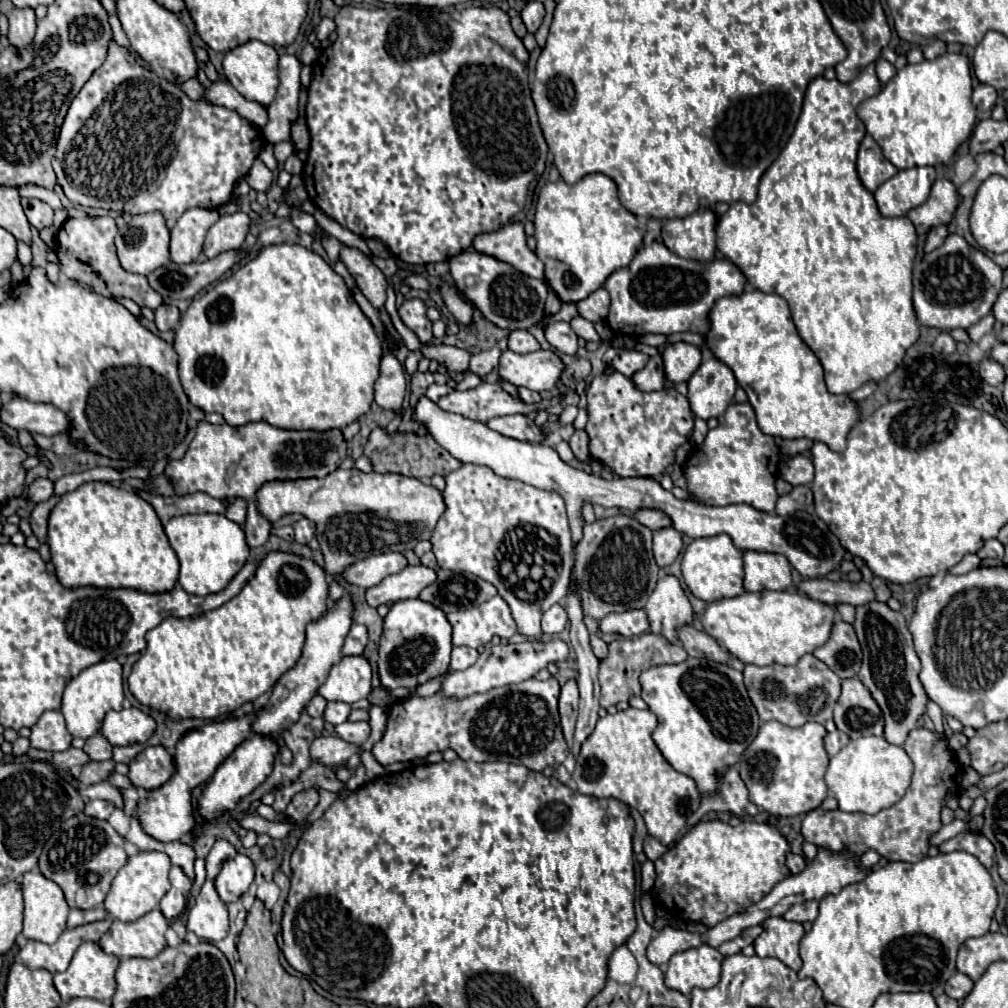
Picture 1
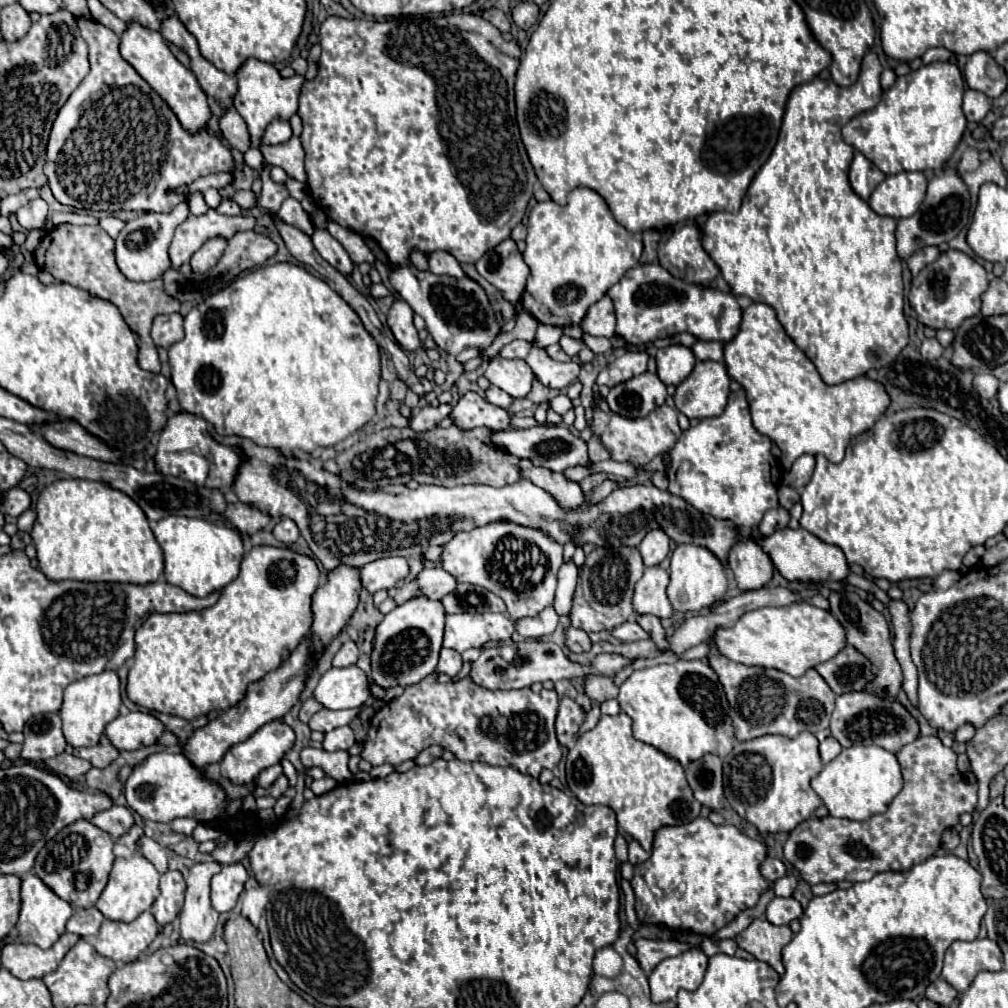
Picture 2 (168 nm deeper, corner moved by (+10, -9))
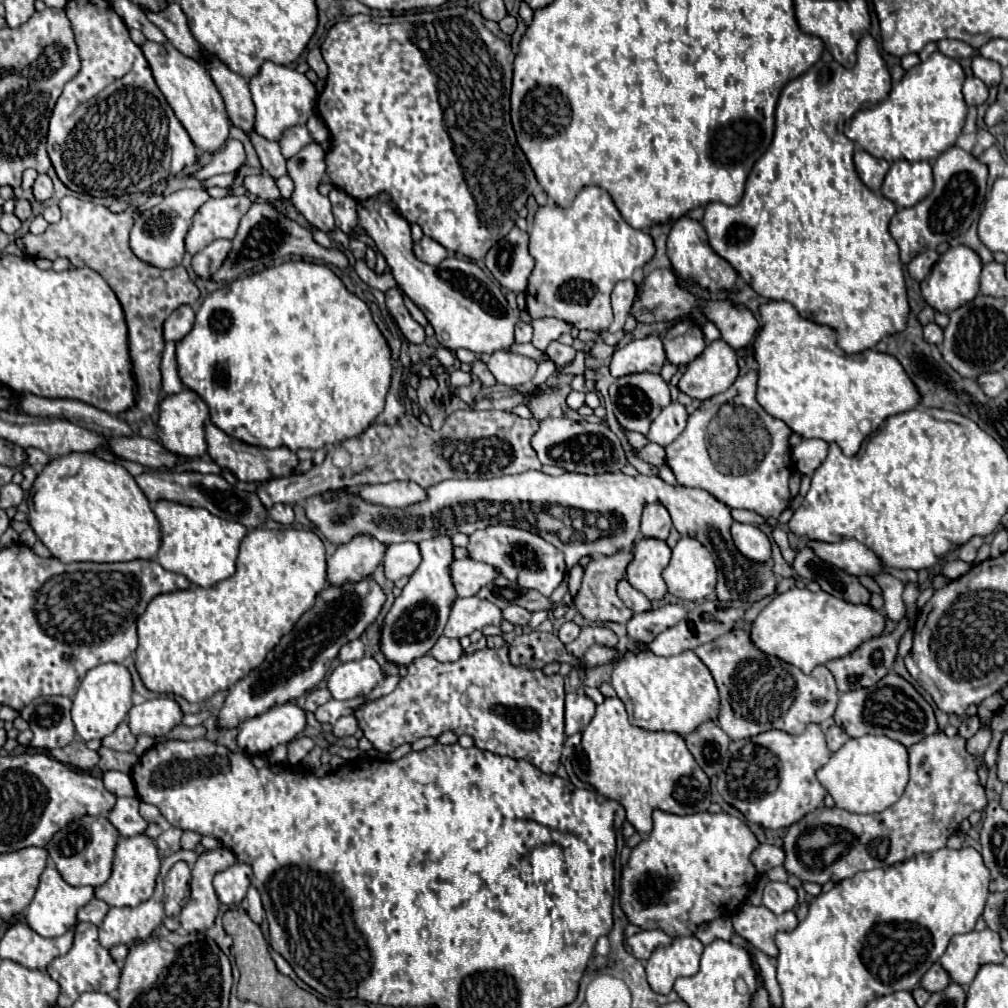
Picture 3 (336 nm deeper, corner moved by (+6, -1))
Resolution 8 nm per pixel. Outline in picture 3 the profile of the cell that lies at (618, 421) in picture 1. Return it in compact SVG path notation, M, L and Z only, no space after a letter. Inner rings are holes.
M672 401L666 409L662 409L662 413L654 419L654 425L650 427L648 439L652 443L658 443L662 447L670 445L686 427L686 407L678 401Z

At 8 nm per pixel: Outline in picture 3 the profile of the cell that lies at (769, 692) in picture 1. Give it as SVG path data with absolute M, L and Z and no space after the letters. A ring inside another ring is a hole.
M732 629L718 639L696 647L694 653L710 669L716 681L720 693L718 723L730 739L754 737L768 729L800 735L808 723L822 723L836 711L838 687L834 675L824 665L806 675L798 667L754 647L750 631L746 629Z

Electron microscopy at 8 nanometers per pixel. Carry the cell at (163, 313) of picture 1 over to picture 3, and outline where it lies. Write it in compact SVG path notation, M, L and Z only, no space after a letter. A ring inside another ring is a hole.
M182 305L176 309L164 323L164 339L166 341L180 341L190 333L194 325L194 311L190 305Z

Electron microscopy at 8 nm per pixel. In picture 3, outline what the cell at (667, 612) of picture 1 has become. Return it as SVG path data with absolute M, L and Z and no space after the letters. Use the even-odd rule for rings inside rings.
M642 537L632 545L632 561L626 567L626 579L650 601L666 595L666 583L660 573L668 565L670 553L666 541L654 537Z

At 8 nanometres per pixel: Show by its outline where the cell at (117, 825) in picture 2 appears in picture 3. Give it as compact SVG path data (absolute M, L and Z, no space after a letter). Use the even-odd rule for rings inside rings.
M120 797L114 805L114 809L108 813L108 819L120 831L122 837L132 837L132 835L144 833L148 827L148 821L142 819L138 813L136 797Z

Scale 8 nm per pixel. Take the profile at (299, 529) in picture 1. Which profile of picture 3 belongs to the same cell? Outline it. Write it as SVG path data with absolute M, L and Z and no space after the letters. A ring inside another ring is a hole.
M278 503L278 505L272 505L270 511L268 511L270 519L282 523L282 525L290 525L294 521L294 511L292 511L292 505L284 505L284 503Z

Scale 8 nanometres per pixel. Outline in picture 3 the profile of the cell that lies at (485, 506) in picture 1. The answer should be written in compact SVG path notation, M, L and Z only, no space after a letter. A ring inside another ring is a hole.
M492 525L474 531L470 535L468 551L472 559L494 565L510 581L518 581L518 585L522 585L524 589L536 589L546 597L550 597L552 591L560 585L566 569L562 551L558 551L554 545L546 543L542 537L530 531L522 531L508 525Z

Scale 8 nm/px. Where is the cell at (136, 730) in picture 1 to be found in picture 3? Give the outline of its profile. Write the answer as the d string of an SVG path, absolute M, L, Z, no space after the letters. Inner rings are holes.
M133 691L133 705L128 713L128 725L134 735L152 735L152 737L166 737L176 725L180 725L184 713L180 705L169 695L146 699Z

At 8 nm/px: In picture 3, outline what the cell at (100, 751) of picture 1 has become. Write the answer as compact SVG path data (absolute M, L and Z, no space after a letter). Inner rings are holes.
M124 721L122 725L118 725L118 729L112 735L108 735L108 737L102 739L102 745L110 747L114 751L132 751L134 745L136 745L136 737L132 735L128 723Z

